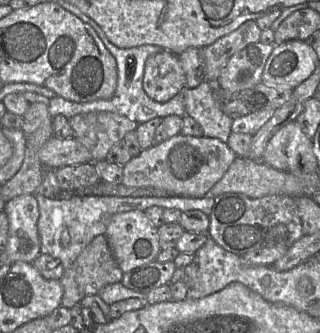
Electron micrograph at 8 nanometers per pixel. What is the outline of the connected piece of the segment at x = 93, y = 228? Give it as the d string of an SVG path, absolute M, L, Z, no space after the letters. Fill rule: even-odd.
M35 194L39 206L38 232L40 236L41 252L59 259L64 269L69 268L81 251L97 236L105 235L107 226L114 214L133 210L145 211L152 206L163 209L178 209L180 211L200 210L210 215L214 197L206 195L201 198L186 198L178 196L168 197L131 197L131 196L98 196L74 195L70 198L47 198ZM67 230L70 235L70 244L61 244L61 234Z

